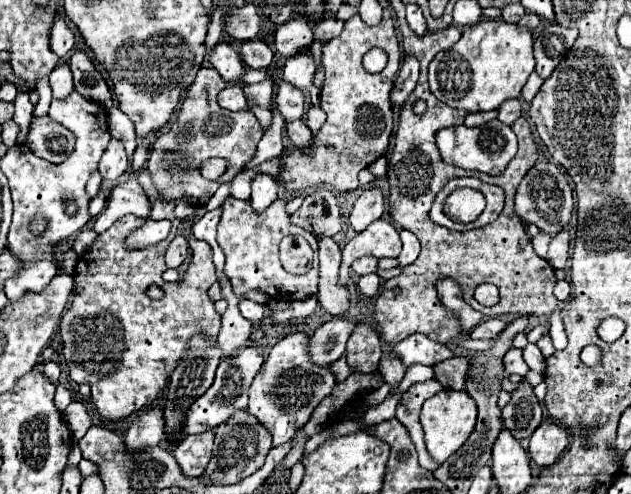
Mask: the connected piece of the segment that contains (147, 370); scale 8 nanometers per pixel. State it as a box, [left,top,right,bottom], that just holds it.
[60,169,222,421]

